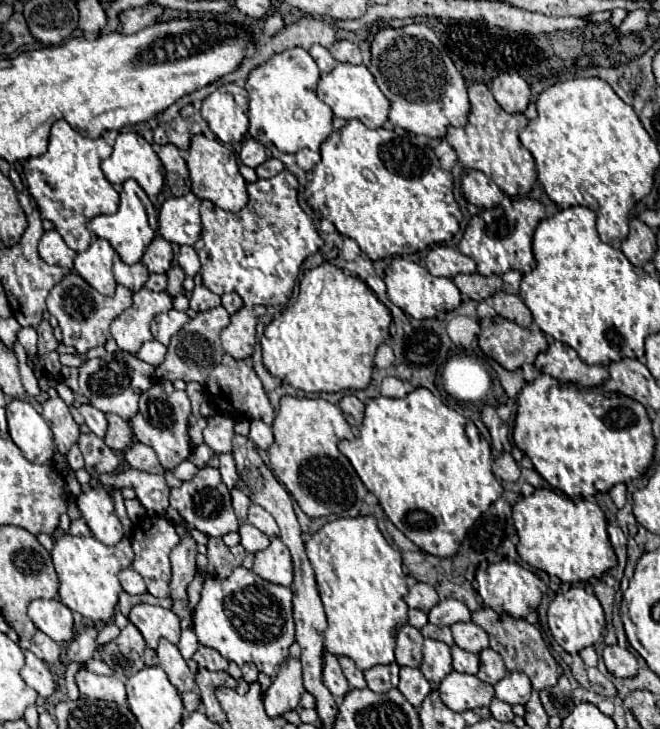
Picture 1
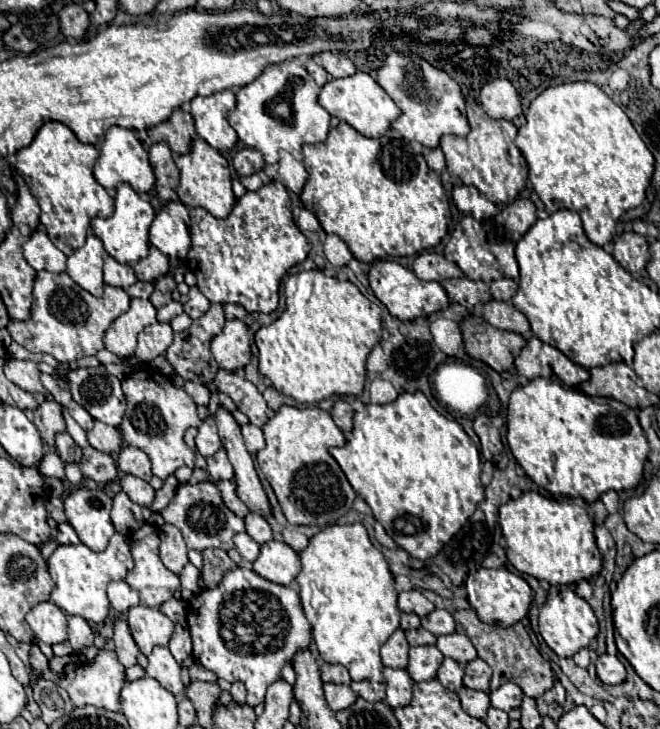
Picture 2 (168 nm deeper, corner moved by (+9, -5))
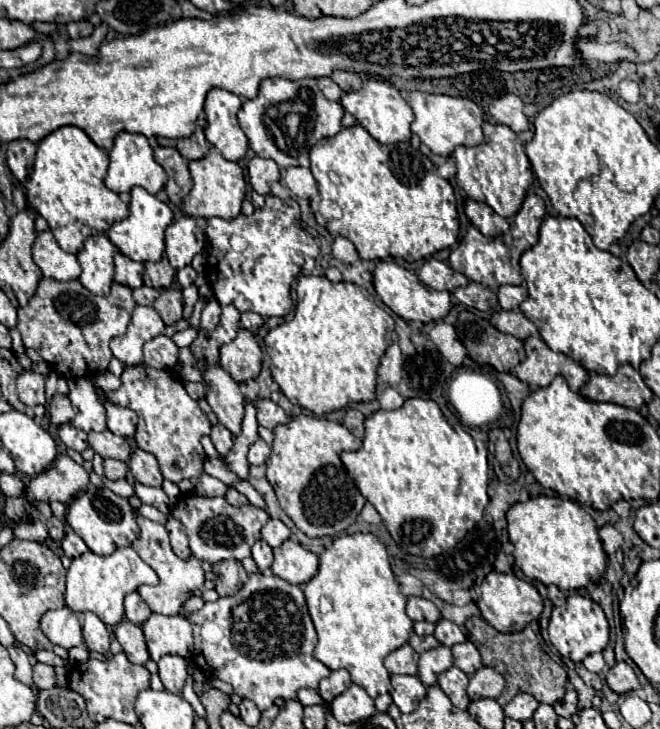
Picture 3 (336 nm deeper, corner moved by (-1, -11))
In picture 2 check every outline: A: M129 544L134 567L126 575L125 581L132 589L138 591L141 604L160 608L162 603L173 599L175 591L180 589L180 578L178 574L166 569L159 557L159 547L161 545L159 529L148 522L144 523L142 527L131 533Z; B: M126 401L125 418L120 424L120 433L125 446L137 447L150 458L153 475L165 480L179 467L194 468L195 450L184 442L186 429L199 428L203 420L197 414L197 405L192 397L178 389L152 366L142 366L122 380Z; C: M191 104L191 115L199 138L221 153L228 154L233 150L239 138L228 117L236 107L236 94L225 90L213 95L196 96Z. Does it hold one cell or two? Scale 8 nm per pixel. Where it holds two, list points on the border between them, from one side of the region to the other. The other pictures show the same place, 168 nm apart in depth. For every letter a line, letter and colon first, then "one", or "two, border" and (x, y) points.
A: one
B: one
C: one

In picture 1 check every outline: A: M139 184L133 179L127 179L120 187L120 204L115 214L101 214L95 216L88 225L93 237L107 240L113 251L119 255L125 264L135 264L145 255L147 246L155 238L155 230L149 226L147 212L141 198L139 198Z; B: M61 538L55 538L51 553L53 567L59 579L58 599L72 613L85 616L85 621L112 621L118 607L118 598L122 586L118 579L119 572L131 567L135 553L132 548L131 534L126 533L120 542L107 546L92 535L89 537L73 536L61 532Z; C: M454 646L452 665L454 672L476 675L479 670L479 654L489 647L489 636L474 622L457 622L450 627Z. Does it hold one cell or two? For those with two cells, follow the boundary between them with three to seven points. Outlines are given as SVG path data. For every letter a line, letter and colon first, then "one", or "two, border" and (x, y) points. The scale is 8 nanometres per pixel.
A: one
B: one
C: two, border (454, 645), (466, 650), (478, 655)

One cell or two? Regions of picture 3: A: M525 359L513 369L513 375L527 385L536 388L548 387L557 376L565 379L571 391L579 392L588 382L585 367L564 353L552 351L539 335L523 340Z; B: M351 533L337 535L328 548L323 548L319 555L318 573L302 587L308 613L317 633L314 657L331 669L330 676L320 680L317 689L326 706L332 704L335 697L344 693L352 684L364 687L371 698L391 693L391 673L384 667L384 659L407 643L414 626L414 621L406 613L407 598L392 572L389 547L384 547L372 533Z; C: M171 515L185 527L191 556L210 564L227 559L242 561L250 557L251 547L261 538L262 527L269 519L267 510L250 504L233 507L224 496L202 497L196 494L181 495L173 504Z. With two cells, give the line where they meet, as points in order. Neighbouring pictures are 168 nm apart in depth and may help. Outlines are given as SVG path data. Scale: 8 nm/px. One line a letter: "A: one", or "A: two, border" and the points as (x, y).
A: one
B: two, border (331, 671), (340, 667), (343, 668), (349, 674), (352, 683)
C: one

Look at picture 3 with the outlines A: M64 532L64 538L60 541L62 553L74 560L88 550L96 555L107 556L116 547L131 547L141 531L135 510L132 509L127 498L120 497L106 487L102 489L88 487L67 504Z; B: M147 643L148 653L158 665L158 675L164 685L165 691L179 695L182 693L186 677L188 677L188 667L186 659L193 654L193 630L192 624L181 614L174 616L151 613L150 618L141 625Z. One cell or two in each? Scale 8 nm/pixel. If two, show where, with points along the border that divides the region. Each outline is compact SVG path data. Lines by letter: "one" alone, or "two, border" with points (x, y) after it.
A: two, border (65, 522), (77, 535), (89, 549)
B: two, border (185, 660), (179, 654), (165, 654), (156, 661)

